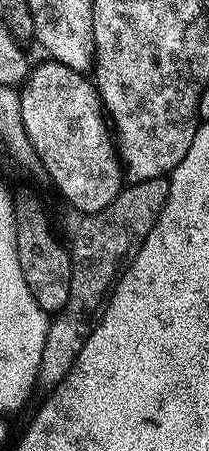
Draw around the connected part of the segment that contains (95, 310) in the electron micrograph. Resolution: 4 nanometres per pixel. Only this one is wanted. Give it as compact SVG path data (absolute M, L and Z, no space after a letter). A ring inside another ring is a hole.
M165 177L131 182L123 185L112 204L81 219L82 223L74 234L74 246L69 247L68 304L64 304L64 308L57 311L48 322L48 338L53 343L52 350L58 354L66 354L67 363L74 362L76 356L80 356L84 340L88 340L88 336L92 336L94 329L101 324L106 305L110 303L110 291L114 289L119 274L129 266L136 252L140 252L148 232L152 232L168 200L169 187L170 183Z

